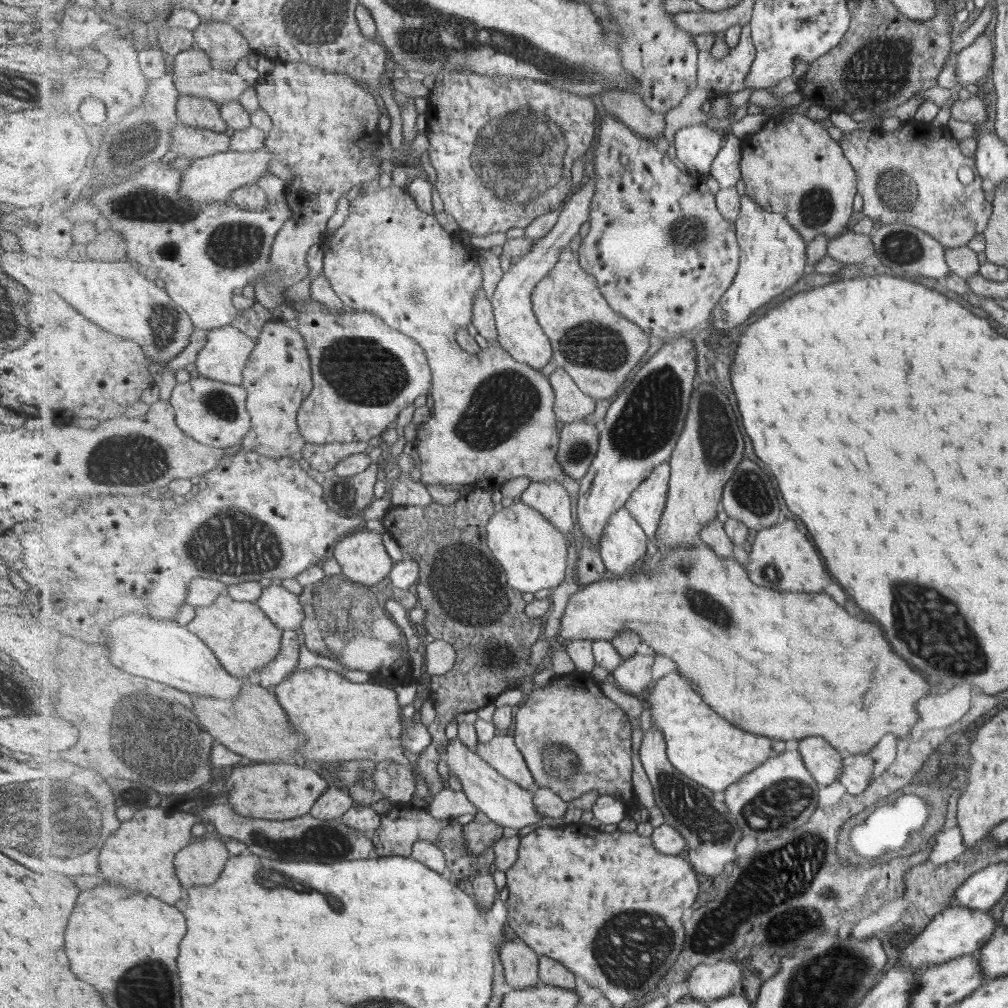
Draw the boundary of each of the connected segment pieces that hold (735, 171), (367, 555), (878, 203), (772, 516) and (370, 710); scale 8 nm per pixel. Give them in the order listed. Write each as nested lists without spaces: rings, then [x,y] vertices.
[[[733,132],[728,134],[724,147],[713,161],[709,177],[719,184],[719,188],[732,188],[742,180],[741,158],[743,158],[741,139]]]
[[[367,529],[347,535],[335,544],[331,555],[355,582],[381,587],[389,579],[395,564],[383,546],[381,534]]]
[[[910,120],[892,131],[878,128],[845,132],[840,145],[857,174],[864,213],[873,220],[880,221],[880,224],[913,225],[928,233],[945,248],[955,248],[966,245],[973,236],[981,234],[987,218],[991,218],[991,206],[983,198],[979,180],[973,180],[976,164],[973,164],[971,158],[965,158],[959,140],[954,139],[947,128],[935,129],[928,123]]]
[[[745,458],[735,471],[733,478],[725,485],[723,493],[723,507],[729,518],[743,522],[748,528],[757,532],[770,528],[781,518],[781,502],[779,502],[779,488],[771,474],[761,468],[757,462]]]
[[[313,667],[309,670],[296,670],[283,682],[271,688],[277,702],[285,708],[289,722],[301,734],[307,734],[307,741],[299,747],[298,756],[302,763],[315,766],[339,765],[355,759],[371,759],[378,763],[385,760],[398,760],[406,763],[401,731],[403,731],[402,707],[397,702],[397,692],[379,684],[367,682],[357,684],[341,676],[339,672],[327,668]]]

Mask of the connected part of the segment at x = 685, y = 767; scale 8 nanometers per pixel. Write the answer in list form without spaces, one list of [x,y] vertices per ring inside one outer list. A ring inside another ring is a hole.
[[[670,672],[653,682],[648,705],[652,711],[652,725],[665,734],[665,742],[669,744],[669,760],[673,766],[713,792],[722,794],[733,782],[754,771],[774,755],[772,739],[735,728],[733,723],[717,714],[703,700],[703,696],[697,692],[697,686],[689,678],[678,672]]]

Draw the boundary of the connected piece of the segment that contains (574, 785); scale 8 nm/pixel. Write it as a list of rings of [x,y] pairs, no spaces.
[[[576,670],[533,690],[519,706],[514,728],[515,742],[538,787],[554,790],[567,802],[596,790],[599,796],[620,799],[629,810],[641,807],[631,784],[631,723],[625,712],[602,694],[591,673]]]

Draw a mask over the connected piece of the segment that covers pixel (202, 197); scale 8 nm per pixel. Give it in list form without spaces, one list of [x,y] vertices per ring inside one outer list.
[[[263,147],[253,152],[235,152],[227,150],[214,155],[194,159],[183,169],[178,194],[183,198],[189,198],[193,203],[205,203],[210,201],[223,201],[228,199],[235,190],[247,185],[255,185],[263,175],[271,175],[268,172],[269,162],[273,154]]]

